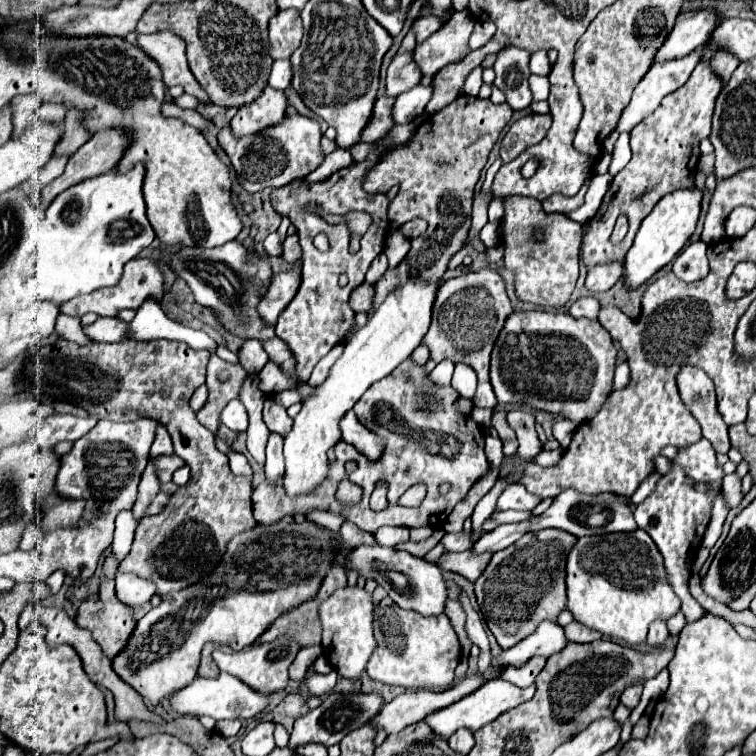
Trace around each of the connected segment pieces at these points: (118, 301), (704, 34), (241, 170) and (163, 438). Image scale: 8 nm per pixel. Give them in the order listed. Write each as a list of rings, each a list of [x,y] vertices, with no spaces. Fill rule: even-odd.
[[[133,258],[125,264],[123,268],[123,276],[119,280],[117,286],[113,288],[99,288],[91,294],[85,294],[85,296],[75,296],[71,300],[67,300],[63,306],[61,306],[61,312],[67,314],[67,316],[77,316],[81,318],[83,314],[87,312],[95,312],[97,316],[115,316],[117,312],[129,308],[129,310],[139,310],[139,306],[147,300],[147,298],[153,298],[157,302],[163,300],[163,272],[159,270],[157,262],[151,260],[151,258]]]
[[[707,6],[703,10],[695,12],[683,12],[677,16],[675,28],[665,40],[665,44],[659,48],[655,62],[667,62],[675,58],[683,58],[695,48],[703,46],[707,38],[711,38],[711,30],[721,22],[717,12]]]
[[[299,114],[285,116],[283,122],[269,126],[267,130],[261,130],[259,134],[251,134],[247,138],[235,138],[231,134],[231,126],[225,126],[217,138],[219,146],[227,152],[231,158],[231,164],[237,172],[237,178],[241,186],[249,192],[255,194],[265,188],[281,188],[287,186],[295,178],[305,178],[311,174],[315,168],[321,166],[325,154],[319,146],[321,142],[321,130],[315,120],[309,120]]]
[[[163,426],[157,428],[155,432],[155,442],[151,446],[151,456],[161,456],[161,454],[171,454],[173,452],[173,444],[171,444],[171,436],[167,430],[163,430]]]

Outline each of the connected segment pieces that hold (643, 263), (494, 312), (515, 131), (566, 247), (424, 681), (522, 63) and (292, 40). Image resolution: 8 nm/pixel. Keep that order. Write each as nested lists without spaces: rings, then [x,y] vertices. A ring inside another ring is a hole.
[[[693,186],[693,188],[671,192],[657,202],[653,212],[643,220],[633,246],[625,256],[627,288],[637,288],[643,282],[647,282],[647,278],[651,278],[663,266],[667,266],[677,256],[677,252],[689,242],[699,220],[701,200],[703,200],[703,190],[699,186]]]
[[[481,268],[477,272],[467,272],[457,278],[445,280],[433,304],[431,328],[425,334],[425,344],[431,350],[431,360],[441,362],[449,358],[453,362],[469,364],[479,376],[479,408],[495,408],[497,398],[489,382],[489,354],[493,350],[495,338],[501,332],[507,316],[513,312],[507,298],[505,280],[497,270]]]
[[[529,114],[517,120],[505,134],[501,142],[501,158],[503,162],[515,160],[525,148],[537,144],[549,130],[551,116],[549,114]]]
[[[589,180],[585,186],[573,197],[567,197],[557,193],[541,202],[533,198],[523,196],[509,196],[505,198],[505,216],[503,216],[503,244],[505,244],[505,266],[515,273],[515,290],[519,300],[531,302],[535,306],[543,308],[561,308],[569,300],[575,282],[579,278],[579,246],[581,246],[581,224],[571,222],[563,214],[545,214],[551,212],[570,212],[581,206],[589,186]],[[535,226],[545,226],[545,242],[531,242],[531,236],[537,232]]]
[[[389,596],[375,608],[373,618],[377,648],[367,662],[367,674],[391,686],[405,686],[413,690],[445,690],[453,684],[455,666],[461,660],[461,646],[457,634],[445,614],[425,618],[417,612],[399,608]]]
[[[505,48],[497,54],[495,60],[495,86],[503,90],[507,96],[507,104],[513,110],[523,110],[531,104],[531,90],[529,90],[529,58],[531,54],[523,48]]]
[[[279,10],[269,20],[269,56],[273,60],[289,58],[301,42],[303,36],[303,24],[297,10]]]

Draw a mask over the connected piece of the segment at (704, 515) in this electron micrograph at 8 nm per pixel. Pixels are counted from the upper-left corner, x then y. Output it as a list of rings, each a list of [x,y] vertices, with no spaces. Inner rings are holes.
[[[701,438],[687,448],[679,448],[677,456],[671,460],[671,470],[657,480],[655,490],[635,508],[637,526],[653,538],[657,550],[663,554],[667,578],[671,578],[671,588],[675,588],[675,594],[681,600],[681,612],[687,622],[695,622],[703,614],[701,604],[687,590],[687,580],[691,576],[693,558],[701,548],[701,538],[711,520],[711,506],[721,490],[723,476],[725,472],[717,464],[711,442]],[[693,484],[709,484],[709,488],[705,492],[697,492]]]

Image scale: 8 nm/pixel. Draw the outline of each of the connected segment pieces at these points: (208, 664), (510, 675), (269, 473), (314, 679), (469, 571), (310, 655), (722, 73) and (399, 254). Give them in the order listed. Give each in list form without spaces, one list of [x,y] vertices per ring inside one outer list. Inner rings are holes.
[[[207,644],[205,646],[205,650],[203,650],[203,654],[201,654],[201,664],[199,664],[199,676],[217,676],[219,674],[219,668],[215,666],[215,662],[213,662],[213,658],[211,658],[211,646]]]
[[[535,656],[525,666],[521,666],[521,668],[507,668],[507,670],[503,670],[501,678],[513,682],[519,688],[527,688],[529,684],[533,684],[533,680],[537,678],[537,674],[545,668],[545,662],[547,662],[545,658]]]
[[[279,434],[269,436],[265,476],[271,484],[275,484],[283,476],[283,436],[279,436]]]
[[[309,668],[309,678],[305,680],[305,684],[309,686],[309,692],[311,692],[313,696],[323,696],[323,694],[327,694],[327,692],[333,690],[337,678],[339,678],[339,674],[335,674],[335,672],[329,672],[329,674],[325,674],[325,676],[321,676],[321,674],[311,674],[311,668]]]
[[[463,550],[463,552],[443,552],[439,560],[435,562],[441,570],[455,572],[465,576],[469,582],[475,582],[479,574],[485,570],[487,562],[491,560],[493,552],[483,552],[475,554],[473,550]]]
[[[317,644],[317,646],[303,646],[303,648],[299,650],[299,654],[297,654],[297,658],[293,660],[291,668],[289,668],[291,680],[301,682],[301,680],[305,678],[307,668],[309,668],[319,656],[321,656],[321,644]]]
[[[726,50],[716,51],[710,58],[710,65],[713,68],[713,71],[721,78],[723,85],[727,84],[731,74],[739,63],[739,60]]]
[[[396,230],[387,238],[385,247],[384,253],[389,260],[389,268],[395,268],[405,258],[405,254],[409,252],[409,240],[403,236],[403,232]]]

